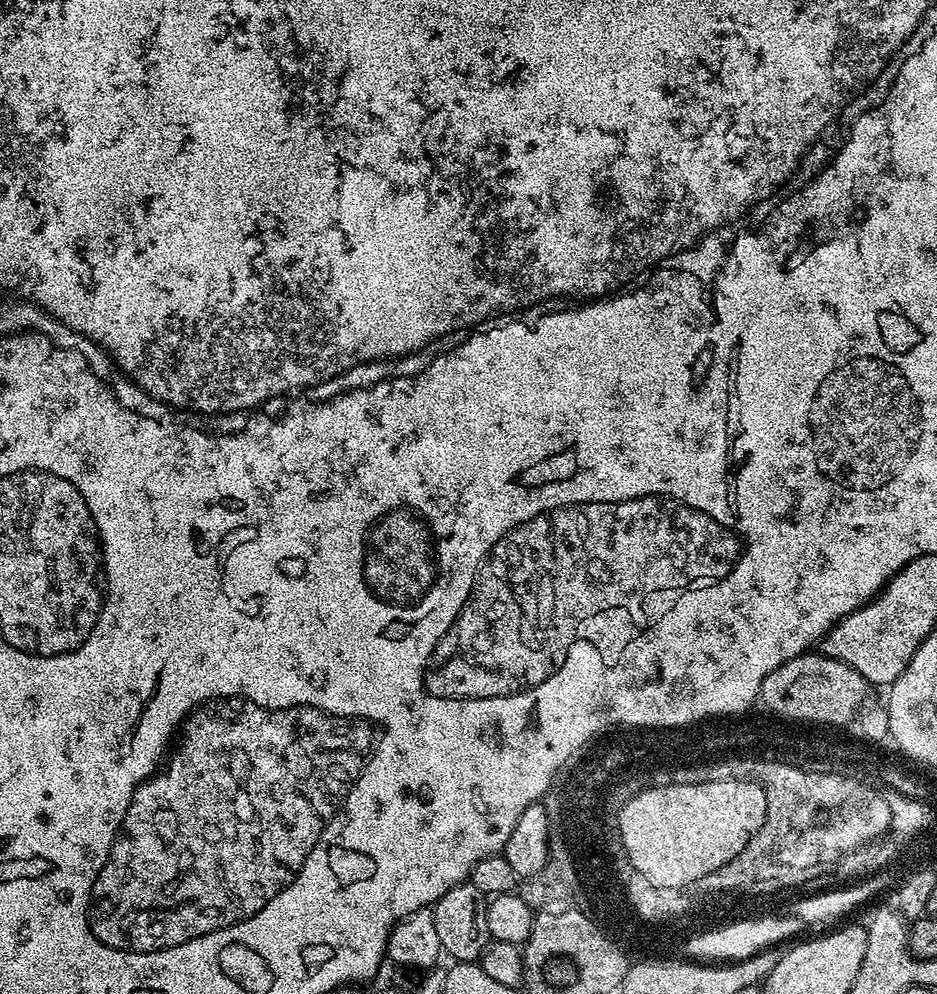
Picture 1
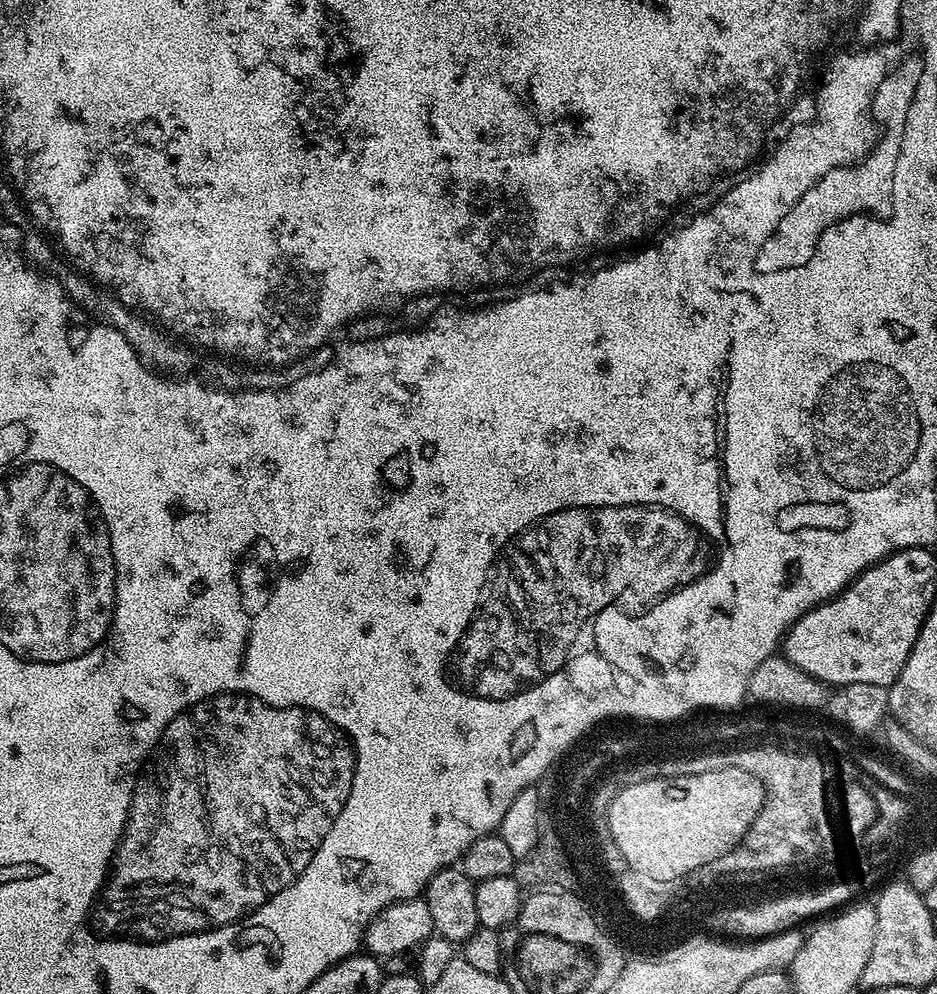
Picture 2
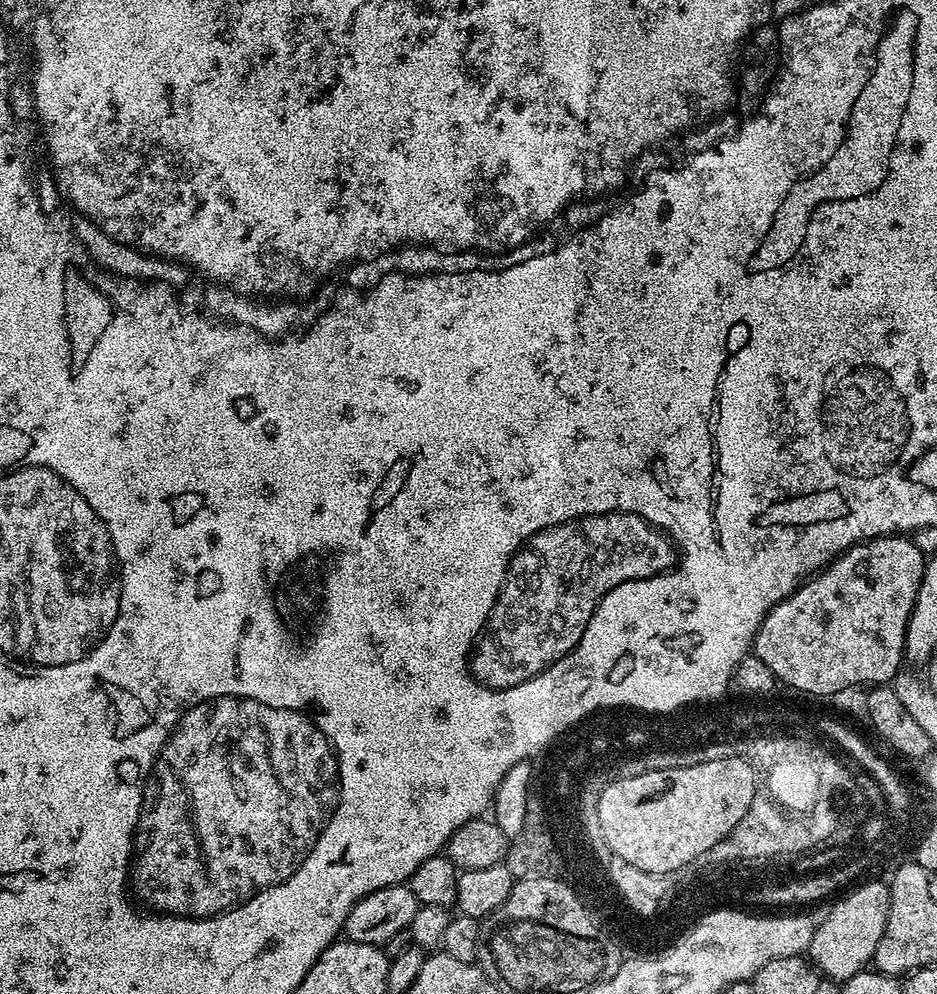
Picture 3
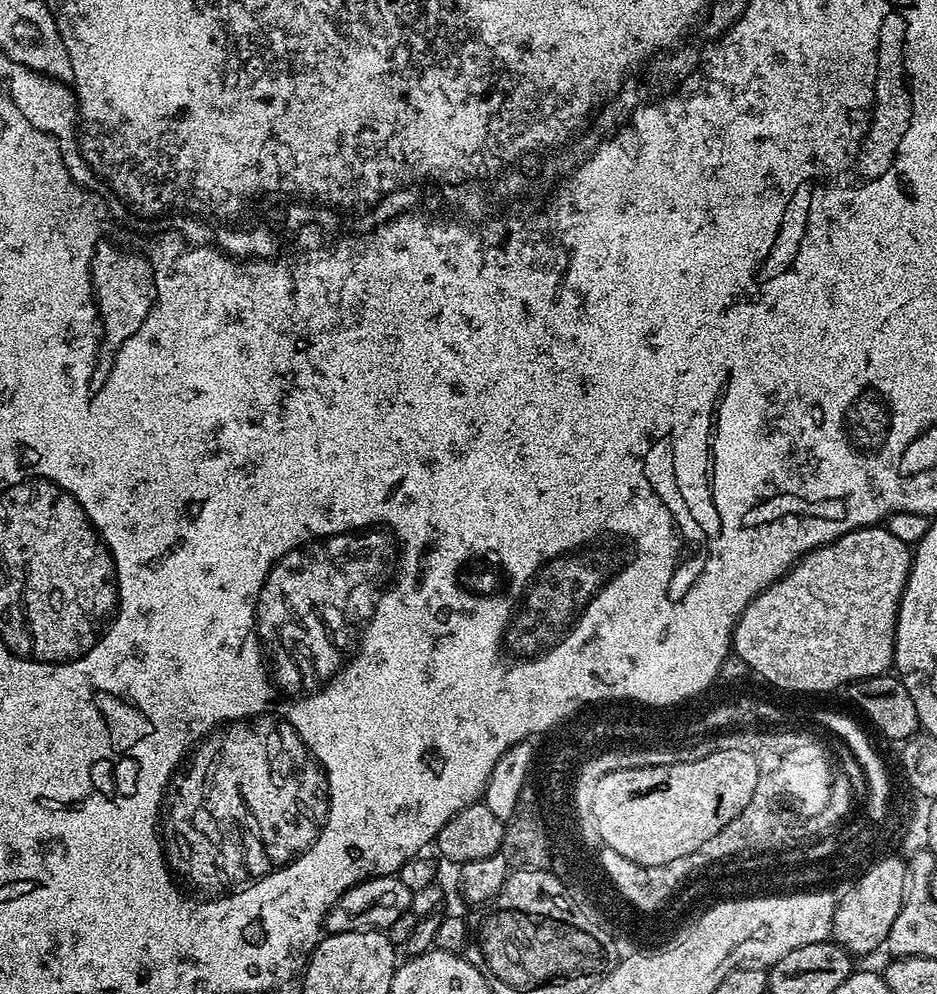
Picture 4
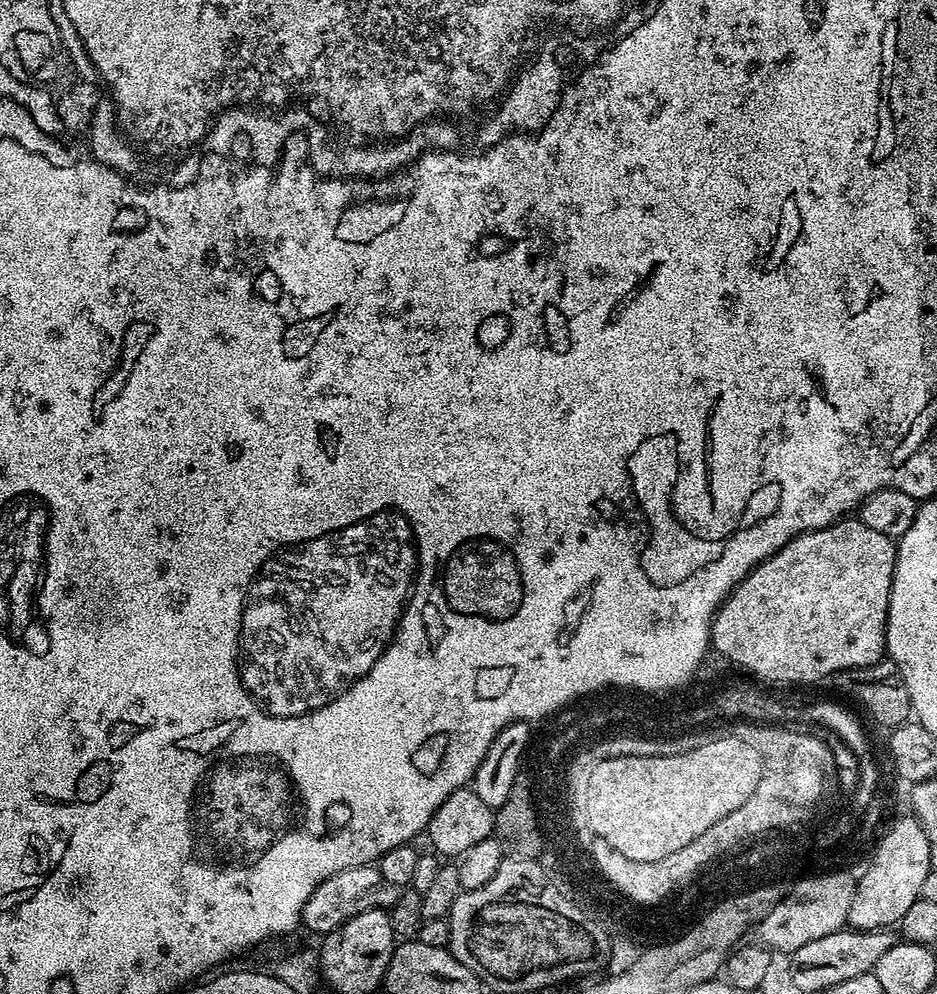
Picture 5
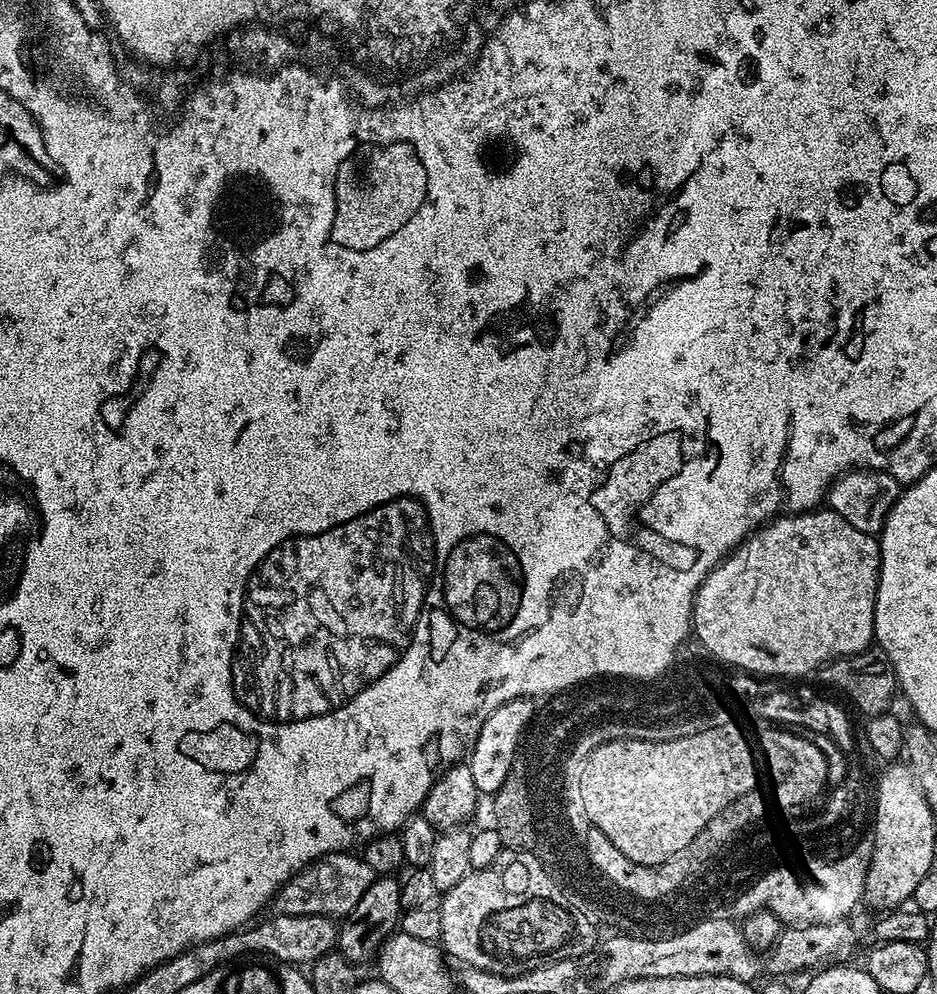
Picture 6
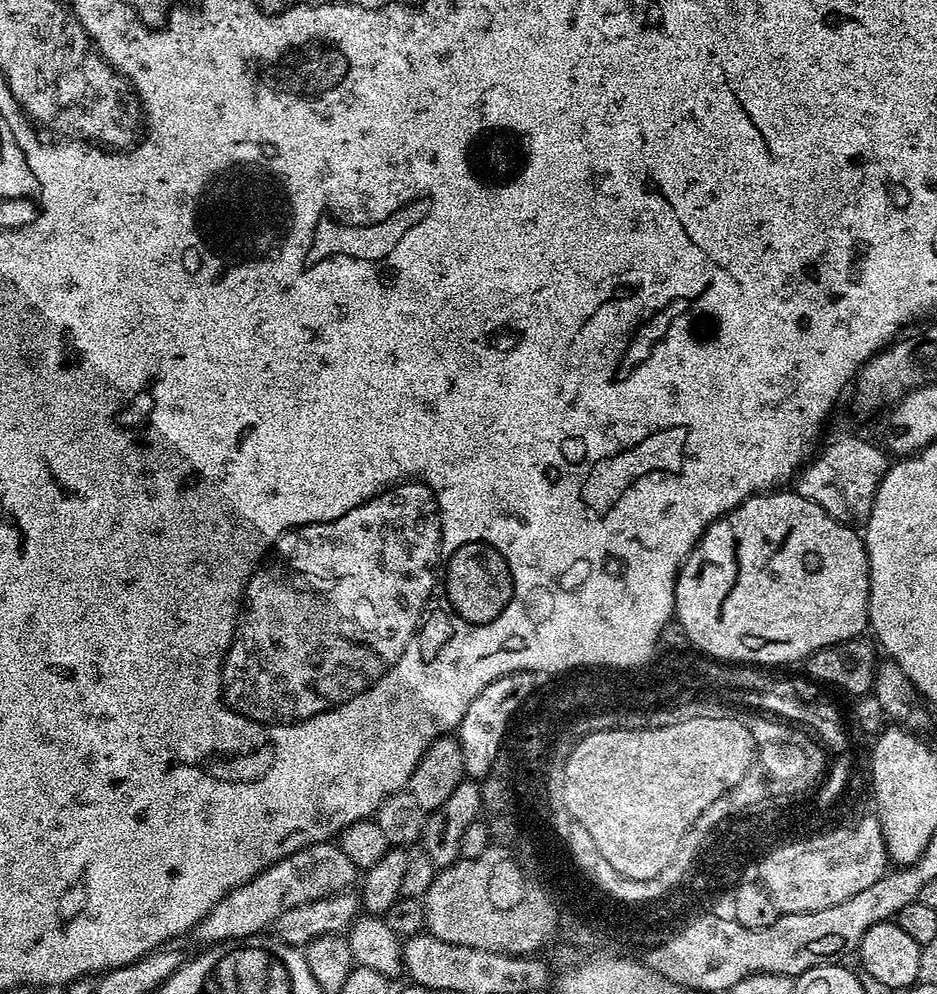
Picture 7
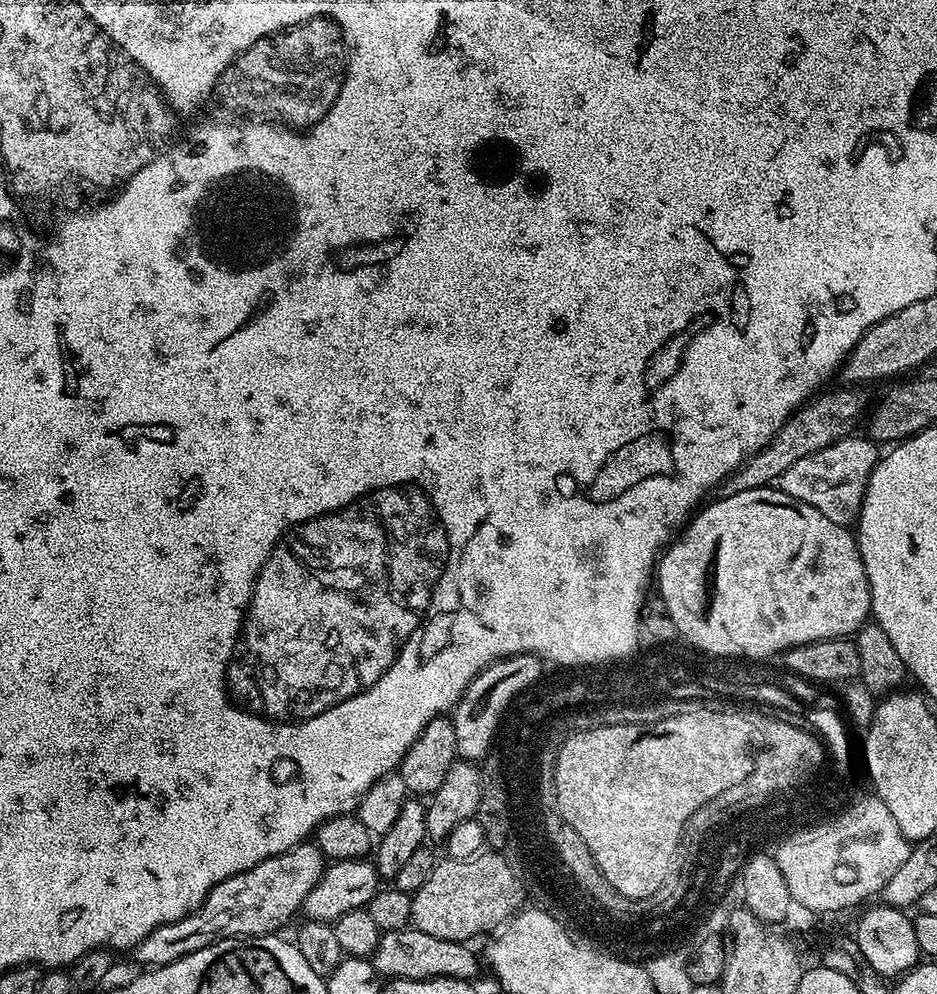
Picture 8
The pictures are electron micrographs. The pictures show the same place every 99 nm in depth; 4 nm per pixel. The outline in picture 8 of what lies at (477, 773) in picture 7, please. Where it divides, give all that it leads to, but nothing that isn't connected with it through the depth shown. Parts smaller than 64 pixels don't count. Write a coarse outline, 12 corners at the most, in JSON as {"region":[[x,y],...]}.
{"region":[[534,654],[495,660],[451,713],[456,754],[480,762],[501,709],[536,676]]}

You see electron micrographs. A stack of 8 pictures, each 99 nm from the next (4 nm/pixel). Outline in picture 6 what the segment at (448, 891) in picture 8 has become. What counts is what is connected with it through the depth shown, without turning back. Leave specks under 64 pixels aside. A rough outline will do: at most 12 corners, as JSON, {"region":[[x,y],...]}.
{"region":[[502,850],[439,897],[439,943],[517,976],[569,935],[536,860]]}

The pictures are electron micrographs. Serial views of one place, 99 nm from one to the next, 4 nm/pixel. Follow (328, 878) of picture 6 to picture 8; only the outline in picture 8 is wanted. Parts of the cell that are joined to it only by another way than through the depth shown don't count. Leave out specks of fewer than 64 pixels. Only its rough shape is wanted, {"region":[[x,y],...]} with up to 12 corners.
{"region":[[295,844],[215,884],[134,949],[161,968],[241,936],[271,936],[324,876]]}

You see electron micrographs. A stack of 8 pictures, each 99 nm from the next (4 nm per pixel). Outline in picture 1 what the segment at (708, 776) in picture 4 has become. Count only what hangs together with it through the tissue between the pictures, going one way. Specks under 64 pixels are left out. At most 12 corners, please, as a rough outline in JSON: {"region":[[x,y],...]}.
{"region":[[754,780],[625,802],[620,840],[656,888],[738,858],[767,818]]}

